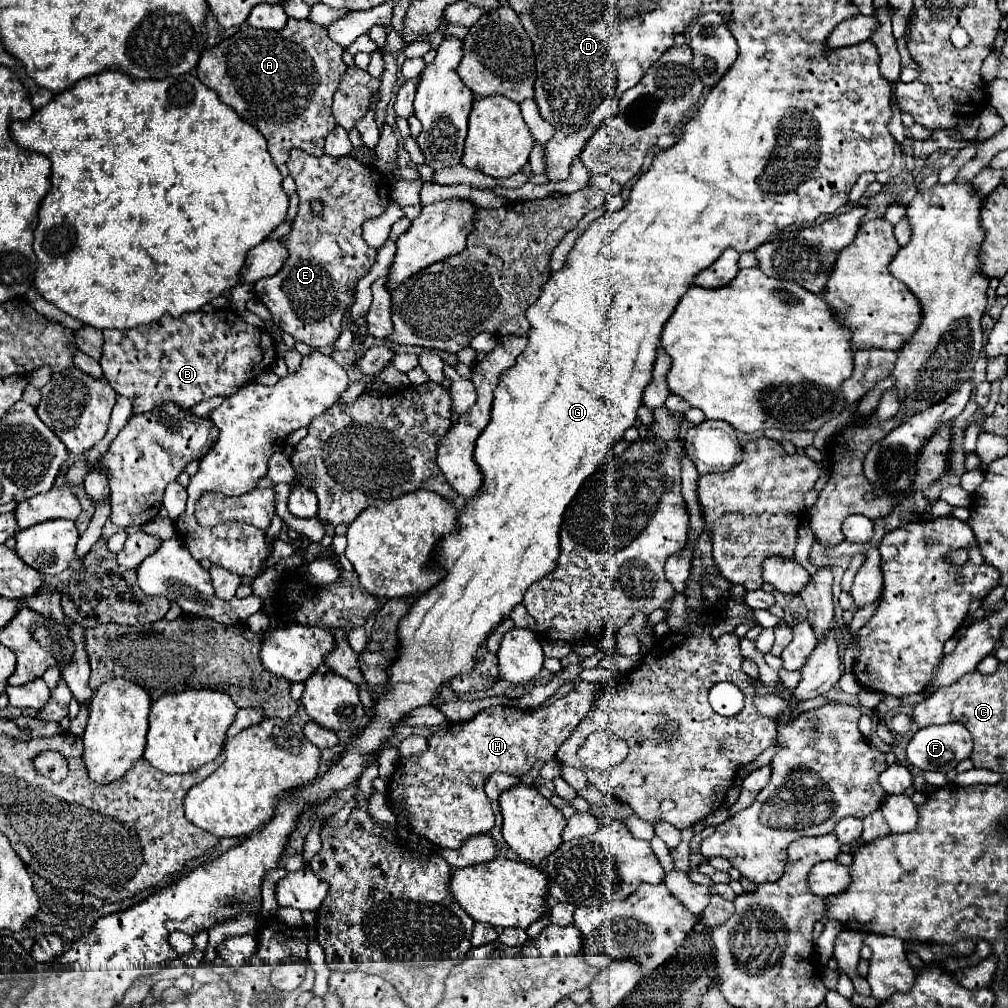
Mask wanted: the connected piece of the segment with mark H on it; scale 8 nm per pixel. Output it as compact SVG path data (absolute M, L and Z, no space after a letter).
M575 682L575 690L569 692L565 698L559 698L551 704L551 708L535 708L535 710L519 710L519 708L505 708L505 706L491 706L481 710L475 718L467 722L455 722L447 728L441 728L435 736L429 738L429 748L425 754L413 760L399 762L395 774L387 786L387 800L391 808L407 818L407 826L417 834L427 838L439 848L453 848L457 850L465 838L473 834L491 832L495 826L491 802L483 790L483 782L489 774L502 772L523 776L537 760L549 762L553 760L557 748L569 738L573 728L585 718L585 714L595 706L601 690L597 684L589 682Z

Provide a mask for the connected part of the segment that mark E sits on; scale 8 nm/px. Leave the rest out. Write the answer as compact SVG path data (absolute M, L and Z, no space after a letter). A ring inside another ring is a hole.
M293 148L291 156L287 160L287 168L291 178L297 184L297 194L299 194L299 212L295 216L295 222L291 226L291 232L281 238L281 244L289 252L285 264L275 276L261 278L255 286L253 292L257 298L271 310L273 322L289 332L295 340L305 342L307 346L329 346L337 340L341 332L341 316L345 308L353 302L353 288L355 280L365 276L375 262L375 250L369 250L363 240L363 224L371 218L381 216L391 198L389 198L389 180L373 166L363 166L357 162L353 156L311 156L301 148ZM319 200L323 204L323 210L319 216L313 214L311 202Z

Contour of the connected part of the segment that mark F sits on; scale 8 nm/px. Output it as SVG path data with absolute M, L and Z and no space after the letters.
M947 722L941 726L925 726L921 728L907 746L907 760L921 768L921 770L937 770L937 772L949 772L953 770L961 760L969 758L973 748L973 738L969 730L961 722Z

